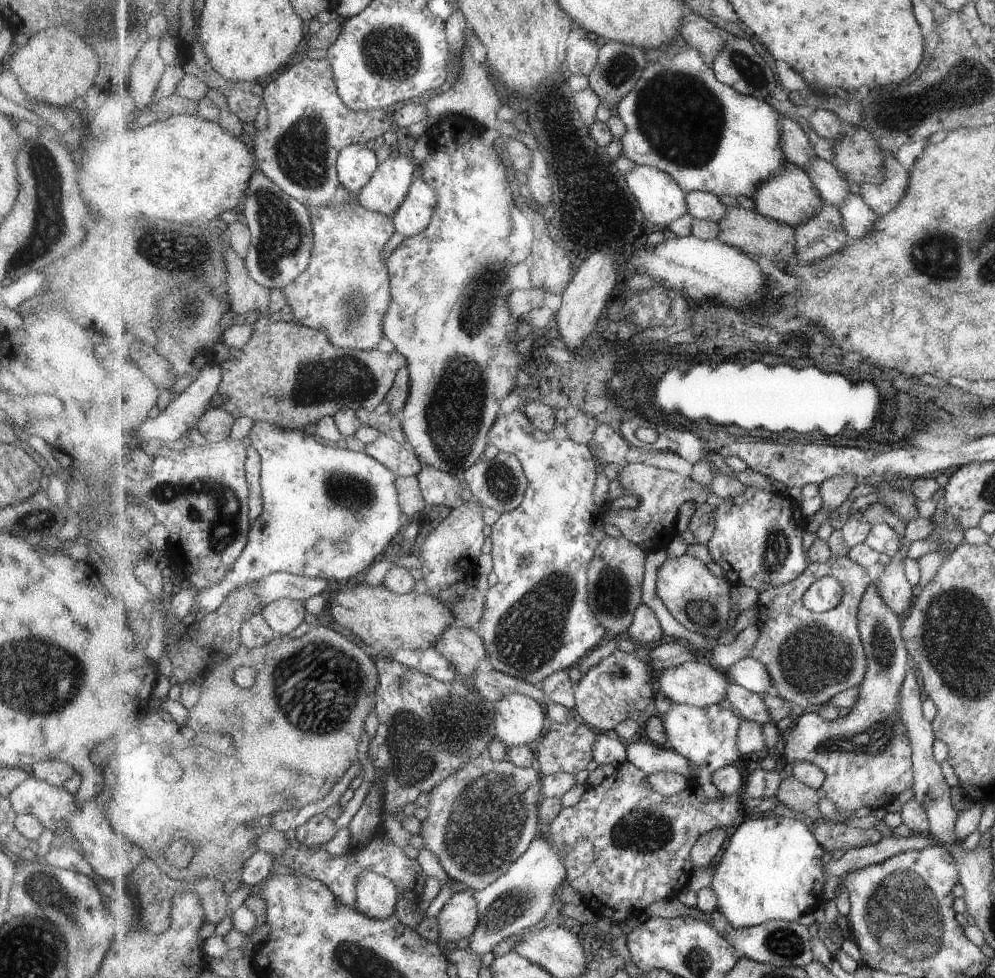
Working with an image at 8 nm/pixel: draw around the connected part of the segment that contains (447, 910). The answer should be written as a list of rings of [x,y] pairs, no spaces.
[[[469,890],[455,893],[436,917],[441,942],[465,943],[479,923],[478,907]]]

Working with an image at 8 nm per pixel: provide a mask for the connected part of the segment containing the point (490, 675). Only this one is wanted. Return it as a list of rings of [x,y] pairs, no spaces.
[[[492,670],[486,674],[477,672],[472,678],[476,690],[490,702],[496,702],[512,693],[531,696],[534,700],[545,702],[545,694],[540,687],[535,687],[531,682],[519,679],[500,671]]]

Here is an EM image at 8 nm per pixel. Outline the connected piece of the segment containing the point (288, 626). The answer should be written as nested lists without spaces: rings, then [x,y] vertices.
[[[280,599],[265,605],[261,614],[277,636],[291,634],[305,620],[305,602]]]

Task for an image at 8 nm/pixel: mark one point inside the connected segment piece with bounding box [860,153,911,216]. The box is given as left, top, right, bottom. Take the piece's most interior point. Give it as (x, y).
(882, 199)

